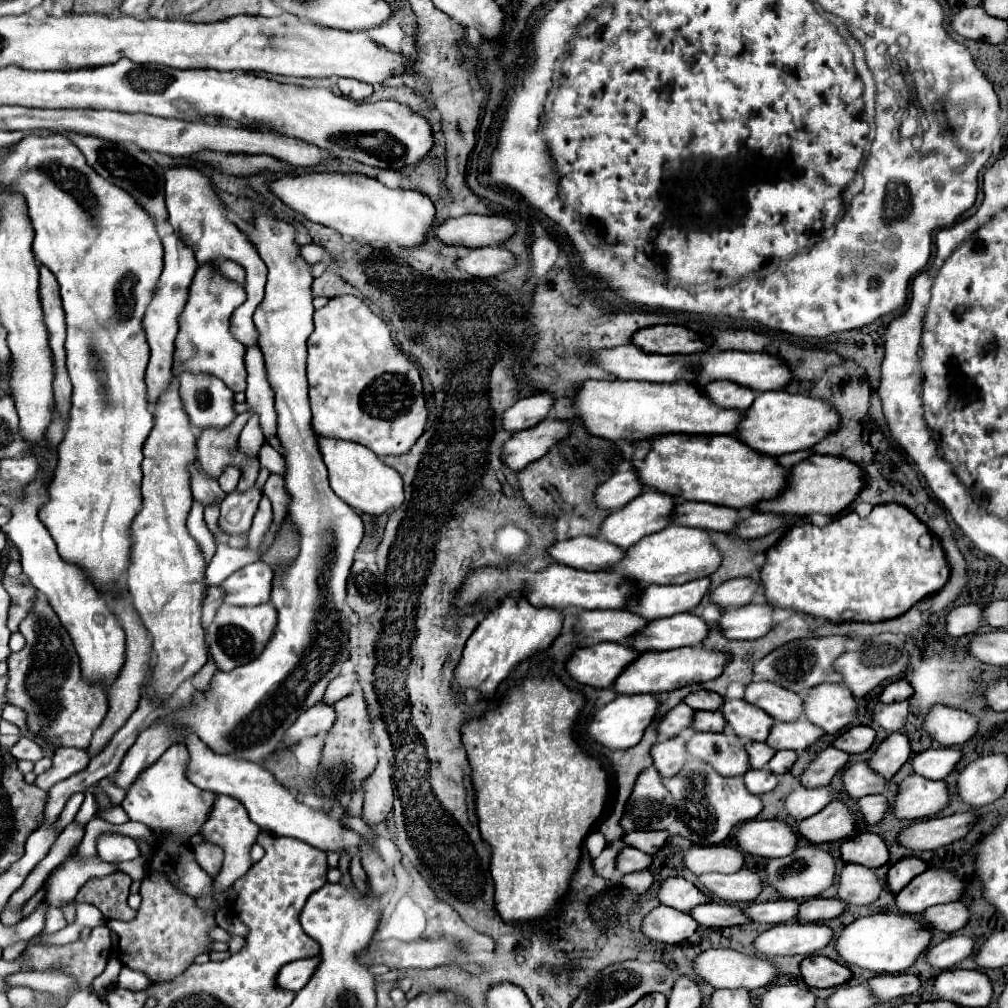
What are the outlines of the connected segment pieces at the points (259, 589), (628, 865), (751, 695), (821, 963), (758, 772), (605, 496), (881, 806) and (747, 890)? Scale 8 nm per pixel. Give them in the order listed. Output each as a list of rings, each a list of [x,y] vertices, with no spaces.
[[[257,561],[257,563],[245,565],[243,569],[235,571],[229,579],[223,581],[223,589],[227,591],[225,603],[231,603],[231,605],[269,603],[271,581],[273,581],[273,571],[271,567],[267,567],[267,563]]]
[[[621,840],[614,843],[619,849],[619,859],[617,859],[617,871],[619,873],[635,873],[635,871],[643,871],[643,869],[651,867],[653,857],[649,853],[643,853],[635,847],[627,846]]]
[[[771,681],[749,683],[745,701],[767,711],[777,722],[793,722],[803,717],[803,697]]]
[[[821,955],[803,959],[801,975],[811,987],[839,987],[853,977],[849,967]]]
[[[749,769],[745,773],[745,787],[755,793],[755,795],[763,795],[769,793],[777,787],[777,775],[767,771],[767,769]]]
[[[635,469],[617,471],[603,485],[597,487],[595,501],[599,503],[599,507],[615,511],[627,505],[629,501],[633,501],[637,495],[641,495],[641,491],[643,491],[643,483]]]
[[[871,795],[871,797],[861,797],[859,799],[859,807],[861,807],[861,813],[865,815],[865,821],[867,823],[879,823],[887,811],[889,811],[889,803],[887,803],[887,797],[885,795]]]
[[[741,869],[733,875],[723,873],[705,873],[699,877],[699,883],[707,887],[707,891],[725,903],[737,903],[737,901],[753,901],[761,891],[763,883],[757,871],[753,869]]]

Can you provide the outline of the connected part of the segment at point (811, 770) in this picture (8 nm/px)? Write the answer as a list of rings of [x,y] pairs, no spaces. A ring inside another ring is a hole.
[[[835,747],[823,749],[815,761],[809,763],[801,777],[801,785],[805,787],[821,787],[829,785],[831,779],[851,761],[851,755],[845,751],[839,751]]]

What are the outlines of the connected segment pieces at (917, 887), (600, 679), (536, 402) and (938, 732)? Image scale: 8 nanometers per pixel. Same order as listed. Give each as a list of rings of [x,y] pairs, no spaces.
[[[929,867],[909,885],[905,885],[895,899],[901,913],[917,915],[933,905],[959,901],[965,889],[967,883],[957,873],[943,867]]]
[[[599,643],[583,647],[567,661],[567,671],[579,681],[593,687],[613,687],[619,673],[623,673],[639,653],[633,647],[619,643]]]
[[[547,391],[523,397],[503,413],[503,427],[511,433],[529,429],[539,421],[543,421],[547,413],[553,409],[553,405],[555,405],[555,395]]]
[[[933,707],[925,719],[925,729],[941,745],[963,745],[977,733],[977,727],[975,715],[953,707]]]

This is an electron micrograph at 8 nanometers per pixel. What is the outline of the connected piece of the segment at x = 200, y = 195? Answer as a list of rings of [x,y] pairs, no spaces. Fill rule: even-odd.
[[[171,167],[164,171],[165,179],[165,203],[169,211],[169,225],[173,227],[175,235],[193,249],[197,263],[207,263],[207,261],[217,261],[217,259],[231,259],[239,265],[245,267],[247,271],[247,299],[243,305],[239,305],[233,315],[231,315],[231,331],[233,335],[243,343],[243,345],[257,345],[257,331],[253,325],[253,311],[257,309],[259,301],[263,299],[263,289],[267,281],[267,267],[261,261],[259,253],[255,247],[249,243],[249,239],[225,217],[223,205],[219,203],[215,191],[211,189],[211,183],[207,177],[201,175],[199,169],[195,167]]]

